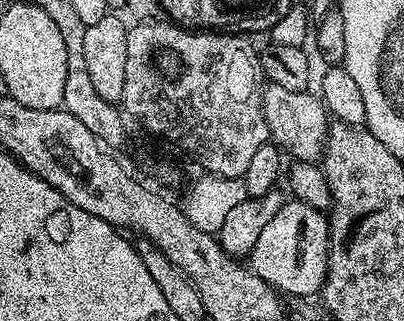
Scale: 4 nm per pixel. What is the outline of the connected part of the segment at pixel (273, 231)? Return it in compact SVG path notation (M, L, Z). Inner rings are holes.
M289 199L274 214L273 220L262 230L250 257L250 267L258 278L287 297L315 297L323 289L328 276L328 220L323 211L302 200Z

